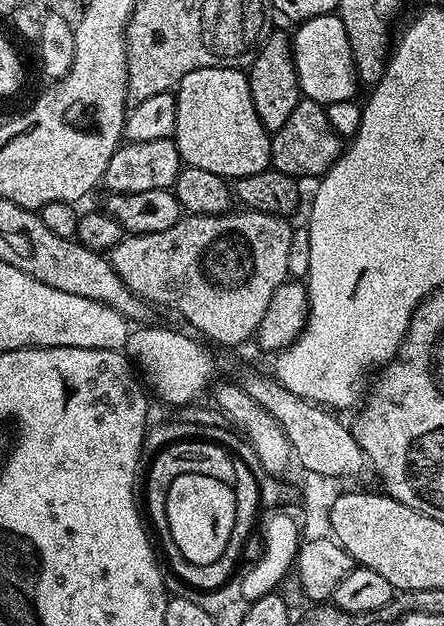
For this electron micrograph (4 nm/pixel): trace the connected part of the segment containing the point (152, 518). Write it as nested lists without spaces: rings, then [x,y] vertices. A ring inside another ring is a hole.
[[[194,438],[175,441],[164,445],[150,460],[146,471],[146,480],[143,494],[143,507],[154,531],[158,534],[161,529],[170,529],[167,524],[167,493],[170,491],[171,483],[180,475],[208,475],[211,479],[232,484],[235,477],[235,459],[231,451],[224,446],[208,439]],[[161,519],[161,523],[159,523]]]

